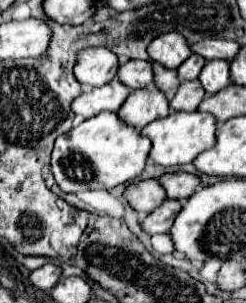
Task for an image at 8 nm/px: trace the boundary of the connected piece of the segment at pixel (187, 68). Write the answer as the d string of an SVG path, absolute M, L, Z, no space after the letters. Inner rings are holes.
M191 55L181 67L177 67L179 81L195 81L199 77L203 65L205 65L205 59L197 59L197 55Z

